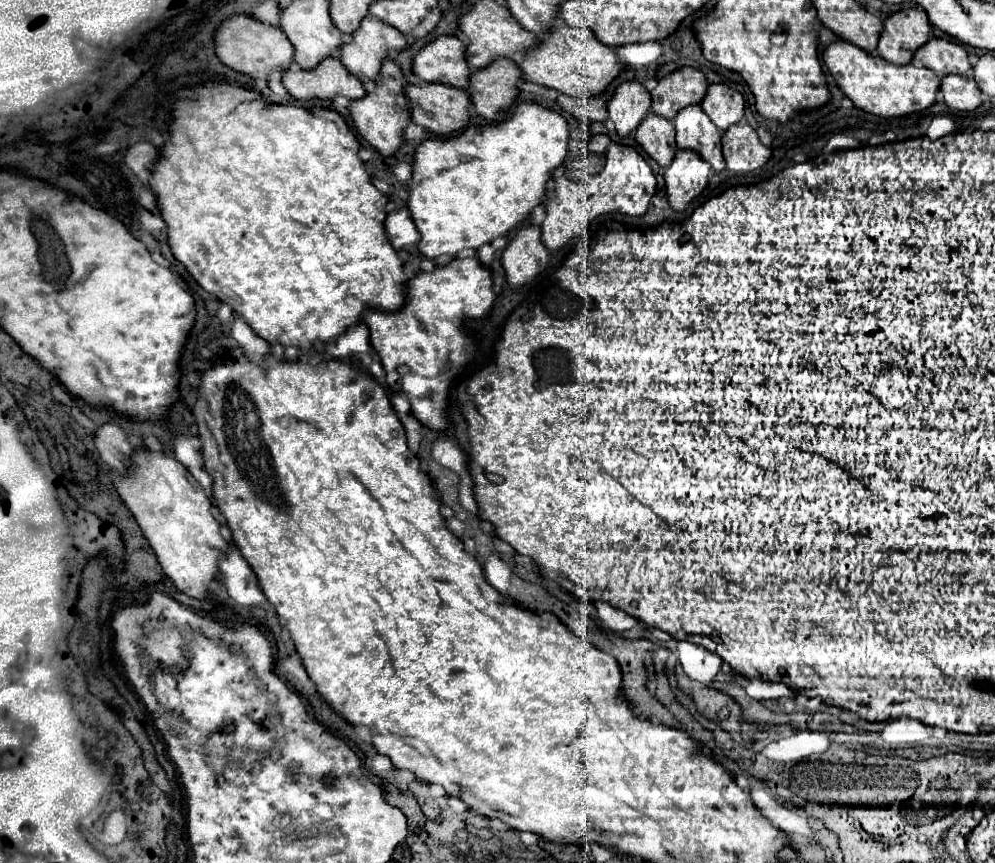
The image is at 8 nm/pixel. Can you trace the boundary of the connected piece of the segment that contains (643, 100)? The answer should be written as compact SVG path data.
M623 81L609 99L607 111L621 137L635 131L651 109L651 95L639 81Z

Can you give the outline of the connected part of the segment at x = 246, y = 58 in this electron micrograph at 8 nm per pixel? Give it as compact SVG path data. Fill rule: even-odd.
M231 15L223 19L223 23L213 33L213 43L217 57L227 67L245 75L257 75L259 79L267 79L271 69L285 71L293 65L293 47L283 31L279 27L261 23L249 15Z

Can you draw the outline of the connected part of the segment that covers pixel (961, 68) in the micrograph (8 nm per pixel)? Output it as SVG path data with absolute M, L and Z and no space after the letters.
M931 37L925 45L921 45L913 53L913 65L927 67L937 73L957 73L969 75L971 65L967 59L967 51L961 43L953 43L941 37Z

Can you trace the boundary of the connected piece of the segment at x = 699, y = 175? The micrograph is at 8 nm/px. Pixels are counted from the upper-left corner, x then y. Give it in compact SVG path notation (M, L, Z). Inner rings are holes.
M677 149L673 163L665 169L667 197L675 211L683 211L707 185L709 163L691 149Z

